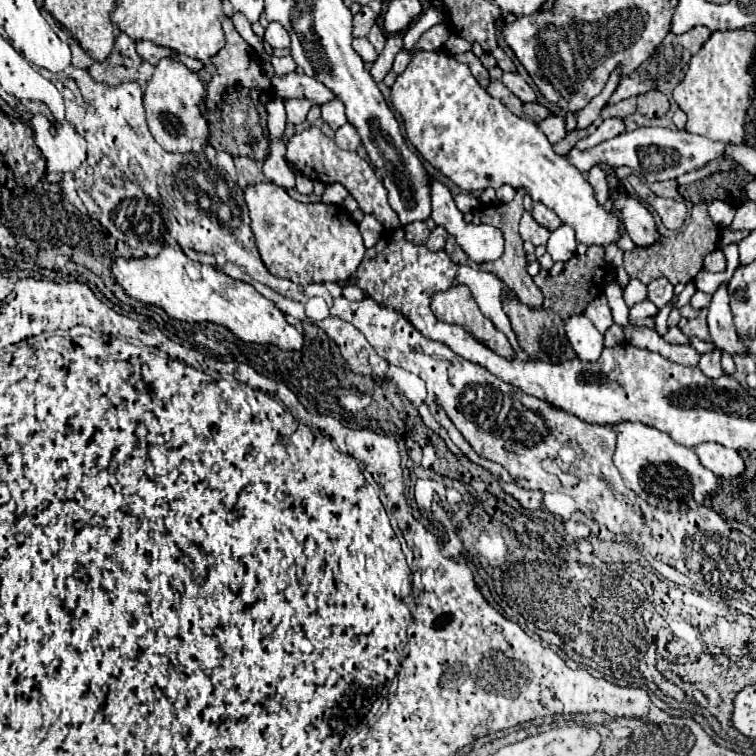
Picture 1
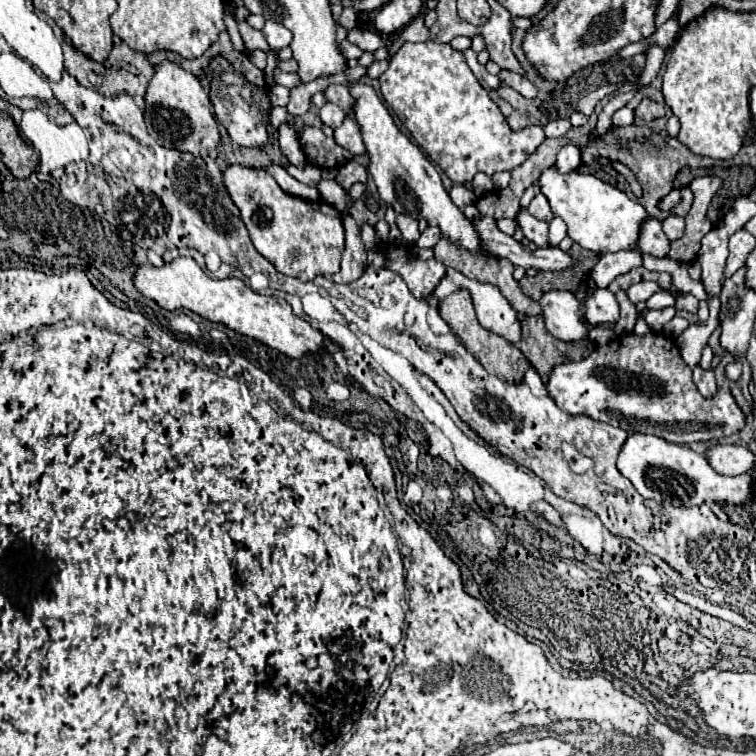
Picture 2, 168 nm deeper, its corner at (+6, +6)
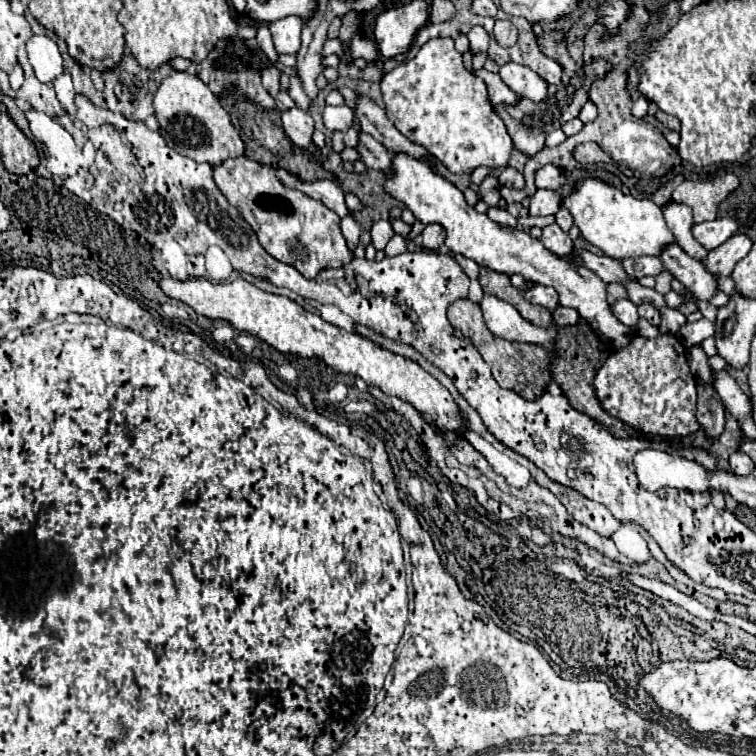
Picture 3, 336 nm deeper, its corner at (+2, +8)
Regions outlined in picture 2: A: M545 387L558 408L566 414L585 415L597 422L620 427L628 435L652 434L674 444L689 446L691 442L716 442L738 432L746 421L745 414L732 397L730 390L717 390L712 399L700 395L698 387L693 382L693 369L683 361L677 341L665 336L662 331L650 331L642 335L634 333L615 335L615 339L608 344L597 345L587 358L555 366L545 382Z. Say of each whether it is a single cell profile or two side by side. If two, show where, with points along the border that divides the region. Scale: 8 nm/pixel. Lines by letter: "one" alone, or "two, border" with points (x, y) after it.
A: one

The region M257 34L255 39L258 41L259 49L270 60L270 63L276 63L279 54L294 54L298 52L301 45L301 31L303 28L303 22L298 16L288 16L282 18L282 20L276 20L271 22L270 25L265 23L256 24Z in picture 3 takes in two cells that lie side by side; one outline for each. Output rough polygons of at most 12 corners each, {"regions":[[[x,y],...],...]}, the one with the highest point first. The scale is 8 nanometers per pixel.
{"regions":[[[288,16],[269,25],[278,54],[294,54],[303,22]],[[256,24],[259,49],[276,63],[276,50],[269,25]]]}

